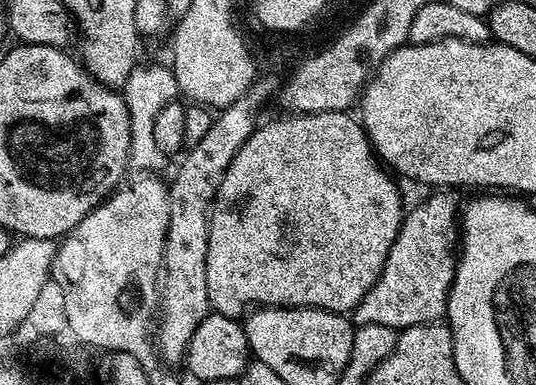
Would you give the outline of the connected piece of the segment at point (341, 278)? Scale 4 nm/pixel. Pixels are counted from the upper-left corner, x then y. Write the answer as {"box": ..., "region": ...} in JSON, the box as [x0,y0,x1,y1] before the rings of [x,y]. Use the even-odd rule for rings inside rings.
{"box":[206,110,406,319],"region":[[[339,110],[317,114],[293,113],[284,117],[288,118],[276,118],[265,126],[264,123],[257,125],[256,131],[248,137],[246,144],[242,144],[242,148],[228,166],[210,207],[206,252],[208,304],[215,313],[227,318],[243,319],[249,308],[307,308],[337,312],[355,310],[358,303],[368,295],[372,285],[380,278],[388,253],[391,252],[394,240],[406,217],[406,205],[404,206],[403,200],[400,199],[400,190],[396,187],[397,179],[388,178],[389,171],[374,153],[372,144],[364,133],[363,125],[351,113]]]}

